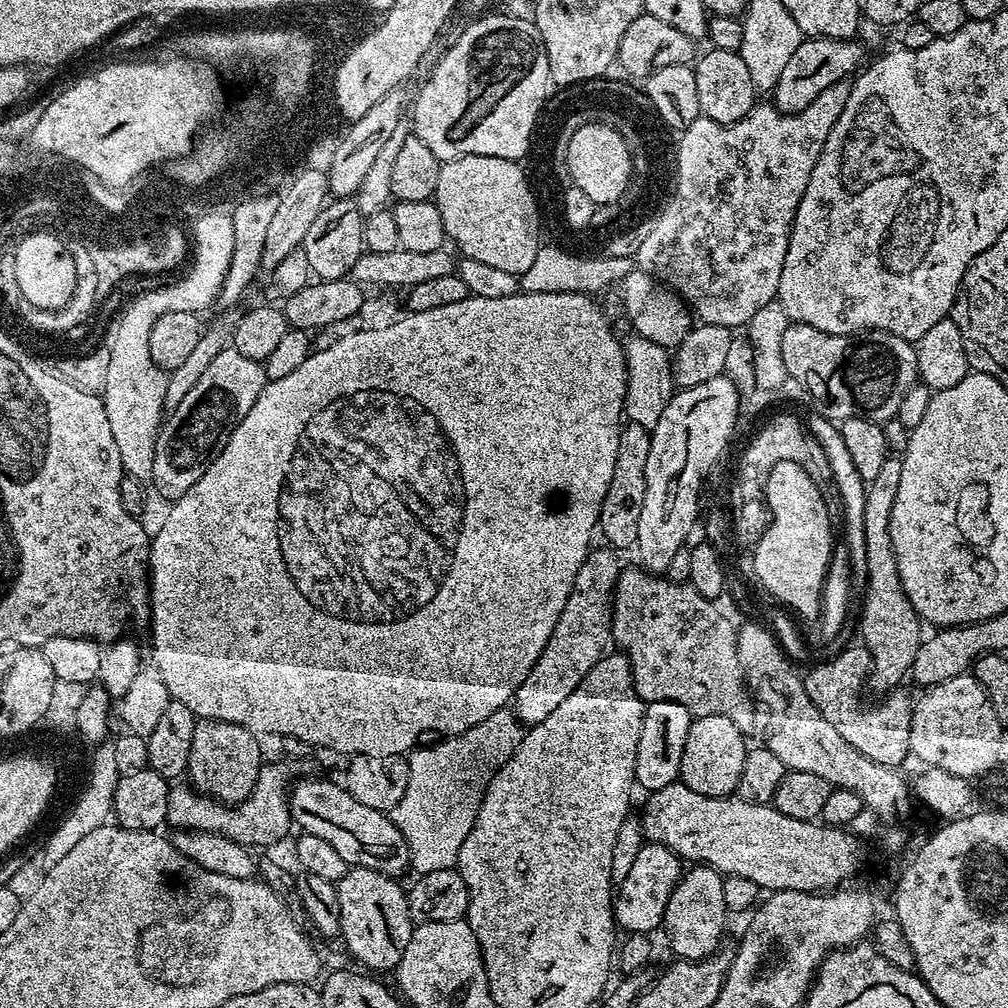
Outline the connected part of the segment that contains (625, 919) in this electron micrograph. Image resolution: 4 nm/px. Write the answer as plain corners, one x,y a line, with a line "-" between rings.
645,842
638,850
626,878
614,892
614,915
616,923
625,933
652,934
664,922
666,902
682,875
682,861
669,848
661,844

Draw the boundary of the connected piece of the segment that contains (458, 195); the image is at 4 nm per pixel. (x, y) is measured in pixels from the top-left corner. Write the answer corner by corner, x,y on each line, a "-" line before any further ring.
463,156
457,160
445,160
438,174
438,186
434,203
438,214
442,214
444,235
460,247
460,256
474,262
486,262
497,270
506,270
519,278
534,262
540,249
540,212
536,209
536,196
528,185
528,176
515,160
493,156

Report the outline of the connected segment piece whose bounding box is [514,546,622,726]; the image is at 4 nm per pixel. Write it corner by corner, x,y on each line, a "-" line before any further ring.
607,546
593,547
588,557
582,562
578,574
574,578
572,592
566,598
566,606
562,606
562,614
558,614
558,622
554,622
554,634
550,634
550,642
538,654
538,662
526,674
522,686
518,686
514,697
514,711
521,724
531,726
541,724
550,718
556,707
590,674
593,666
605,655
610,644
613,605
610,597
616,591
616,579
622,571
622,563
615,551

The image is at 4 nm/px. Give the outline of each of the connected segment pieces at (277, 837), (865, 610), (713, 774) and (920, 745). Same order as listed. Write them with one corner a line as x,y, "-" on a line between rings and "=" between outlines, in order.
265,763
258,774
254,790
250,790
248,797
240,804
222,804
218,800
211,800
209,796
197,792
187,783
184,783
185,785
177,783
169,787
166,802
167,823
173,824
171,827
176,830
220,834
249,850
257,850
256,848
264,850
279,843
289,835
288,827
292,828
294,824
289,808
290,785
294,777
292,778
290,766
292,764
285,763
=
890,454
882,462
878,475
867,481
862,506
862,534
866,542
866,590
860,608
860,636
863,647
868,649
872,659
872,670
867,683
879,694
899,689
900,684
911,673
914,654
922,641
922,621
902,590
898,578
898,562
894,558
894,542
890,542
890,510
894,510
894,497
902,479
902,459
=
697,716
690,726
690,734
686,734
686,750
682,750
682,766
679,783
685,784
703,796
728,798
738,786
738,778
742,778
742,762
746,762
749,745
744,744
741,725
736,724
729,716
=
965,674
952,678
949,682
933,684
920,695
922,696
918,696
913,703
911,716
909,751
914,758
916,756
927,767
946,770
947,773
967,780
975,780
974,778
984,775
999,762
1004,742
1004,725
975,675

